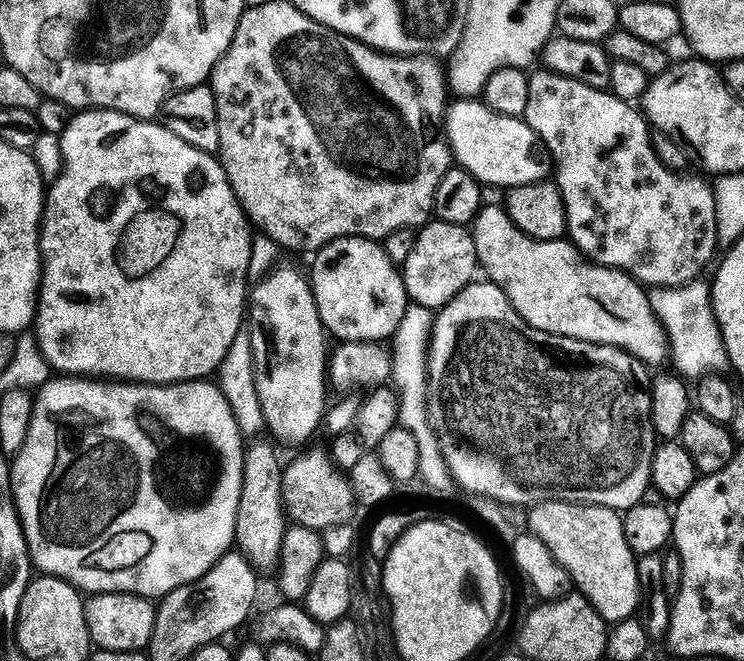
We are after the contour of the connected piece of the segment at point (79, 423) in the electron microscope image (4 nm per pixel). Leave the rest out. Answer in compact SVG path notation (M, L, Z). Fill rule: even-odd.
M52 378L39 389L32 406L32 421L25 442L10 464L10 483L31 563L43 575L56 576L84 594L128 592L131 596L163 598L179 588L195 584L219 563L225 553L233 551L244 481L246 437L240 432L238 422L231 413L230 402L215 383L208 383L212 382L161 386L105 382L100 378Z

